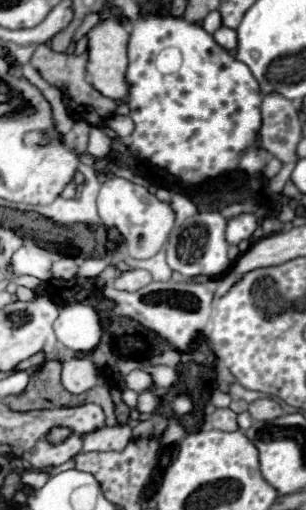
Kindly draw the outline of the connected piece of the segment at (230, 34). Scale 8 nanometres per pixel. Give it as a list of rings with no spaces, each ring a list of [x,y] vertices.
[[[221,27],[213,33],[215,41],[227,49],[227,51],[235,51],[237,49],[237,31],[235,29],[229,29],[229,27]]]

